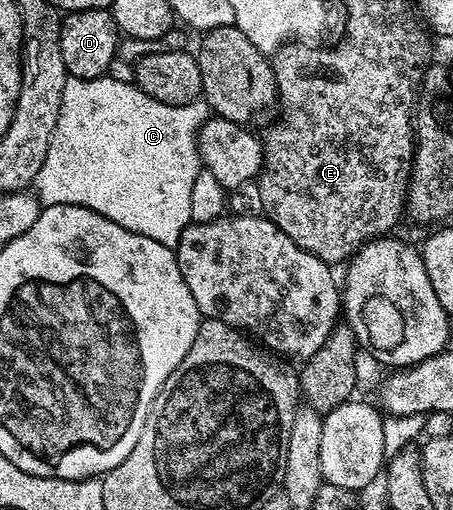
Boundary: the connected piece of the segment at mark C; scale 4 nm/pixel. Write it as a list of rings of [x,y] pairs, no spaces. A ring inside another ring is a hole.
[[[70,77],[64,86],[62,109],[58,113],[58,125],[50,137],[50,149],[46,149],[46,161],[42,161],[42,169],[38,169],[34,194],[44,207],[67,203],[89,207],[128,231],[174,249],[192,222],[190,192],[194,189],[194,177],[198,177],[202,170],[196,135],[209,115],[210,108],[203,101],[181,107],[166,105],[142,93],[135,82],[123,84],[107,77]]]

